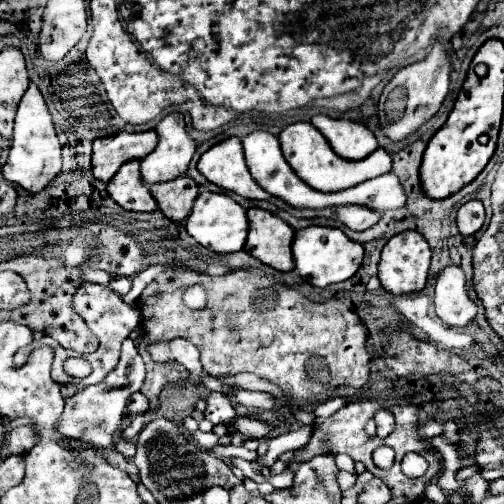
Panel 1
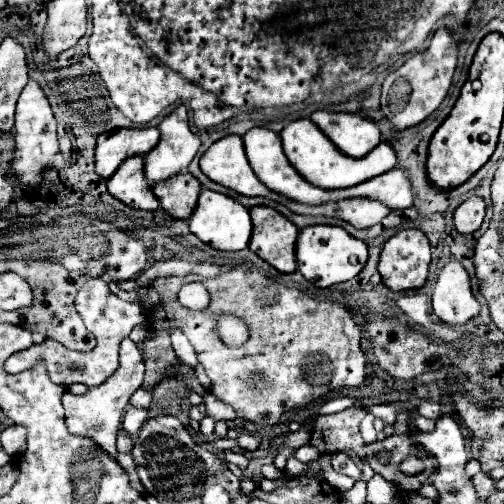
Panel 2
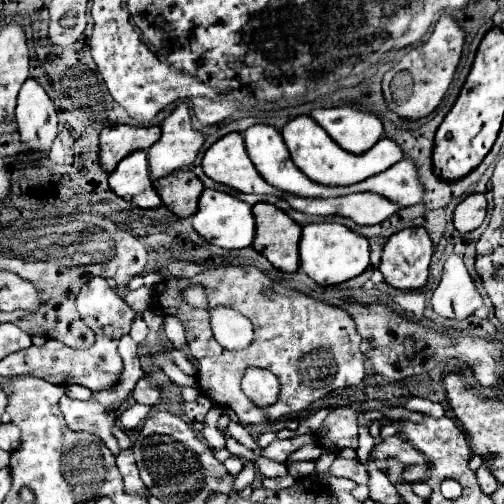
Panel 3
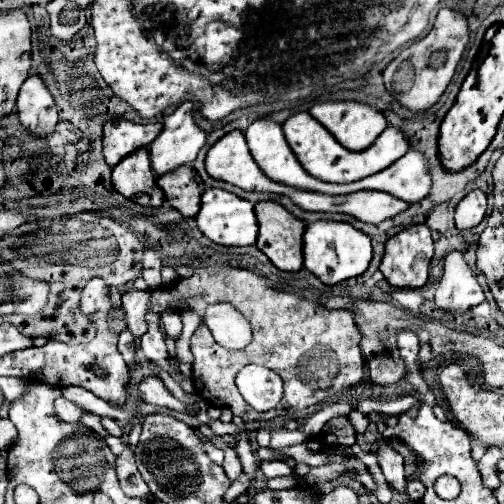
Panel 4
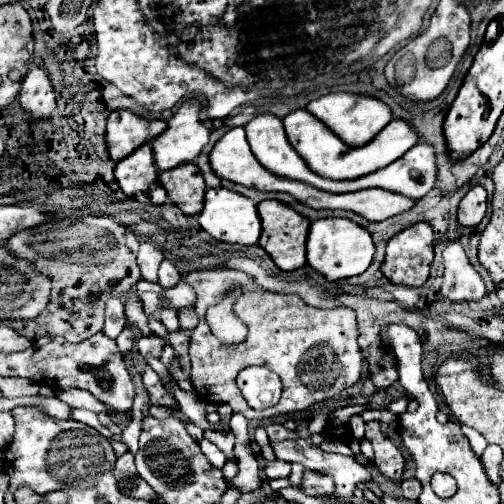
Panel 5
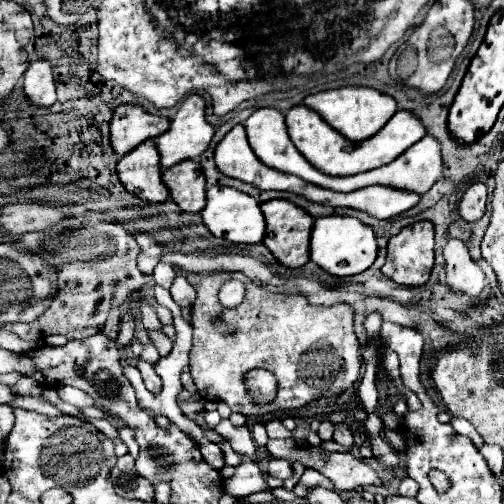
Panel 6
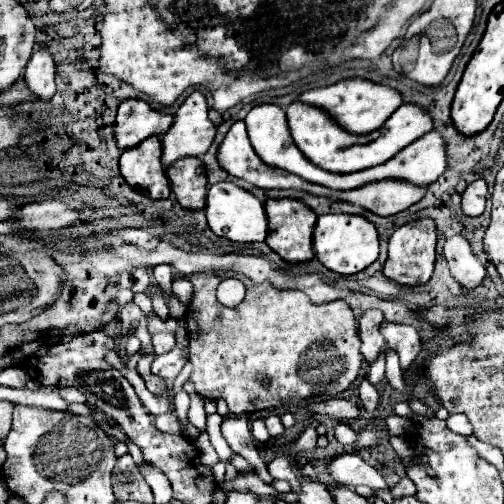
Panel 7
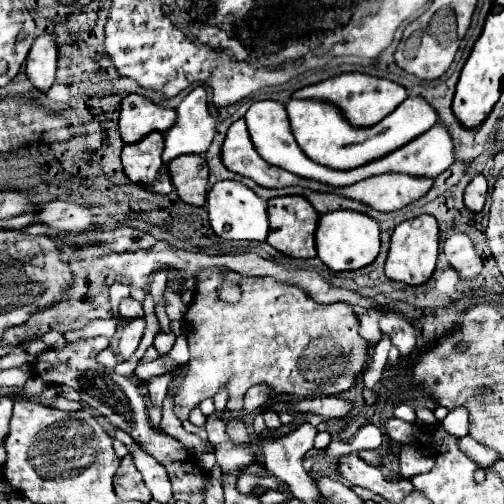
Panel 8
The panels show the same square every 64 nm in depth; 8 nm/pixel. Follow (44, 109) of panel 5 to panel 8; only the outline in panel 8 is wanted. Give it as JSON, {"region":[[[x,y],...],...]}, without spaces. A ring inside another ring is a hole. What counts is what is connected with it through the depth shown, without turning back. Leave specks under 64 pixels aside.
{"region":[[[46,32],[34,40],[26,58],[26,74],[38,90],[46,92],[54,84],[56,62],[58,62],[56,34]]]}

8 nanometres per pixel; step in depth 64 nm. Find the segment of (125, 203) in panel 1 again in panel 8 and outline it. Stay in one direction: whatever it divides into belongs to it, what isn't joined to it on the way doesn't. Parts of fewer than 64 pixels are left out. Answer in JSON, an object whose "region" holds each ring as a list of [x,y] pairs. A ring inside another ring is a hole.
{"region":[[[160,132],[144,136],[138,144],[126,144],[122,150],[122,166],[132,182],[148,186],[158,194],[172,192],[168,166],[162,162],[164,138]]]}

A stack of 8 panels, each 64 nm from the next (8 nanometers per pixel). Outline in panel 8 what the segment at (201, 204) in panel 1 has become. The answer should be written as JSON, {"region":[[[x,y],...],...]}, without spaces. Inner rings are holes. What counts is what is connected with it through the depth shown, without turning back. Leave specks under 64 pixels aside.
{"region":[[[222,180],[216,182],[208,192],[208,218],[212,230],[220,238],[228,240],[258,240],[264,242],[270,228],[268,228],[268,212],[266,212],[266,200],[262,200],[256,192],[252,192],[246,184],[238,180]]]}

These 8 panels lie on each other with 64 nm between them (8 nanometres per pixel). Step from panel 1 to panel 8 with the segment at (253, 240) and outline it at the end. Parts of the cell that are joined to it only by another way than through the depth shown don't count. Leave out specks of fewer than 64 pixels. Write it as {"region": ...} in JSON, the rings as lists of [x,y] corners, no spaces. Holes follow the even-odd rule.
{"region":[[[280,196],[268,200],[268,218],[270,218],[270,234],[268,244],[274,246],[278,252],[294,256],[294,258],[314,258],[314,230],[318,226],[320,214],[304,196]]]}

